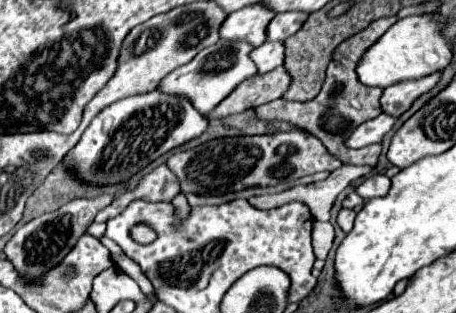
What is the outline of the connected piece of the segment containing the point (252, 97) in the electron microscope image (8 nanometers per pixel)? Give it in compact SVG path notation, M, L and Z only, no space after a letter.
M279 66L267 74L255 74L253 78L243 80L231 92L231 98L227 98L227 102L221 102L211 114L207 114L207 120L227 118L231 114L239 114L249 108L257 108L261 104L277 100L287 90L289 82L291 82L289 74L285 72L283 66Z

